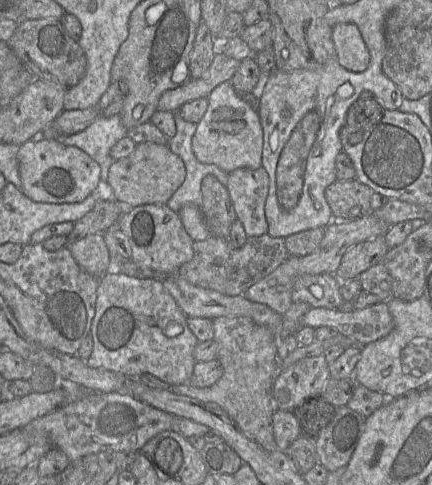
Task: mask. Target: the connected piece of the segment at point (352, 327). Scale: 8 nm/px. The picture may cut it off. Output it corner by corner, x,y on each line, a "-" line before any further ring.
381,301
351,312
323,307
310,308
302,318
302,326
314,329
320,326
333,327
357,344
366,345
387,336
393,330
394,321
387,302

